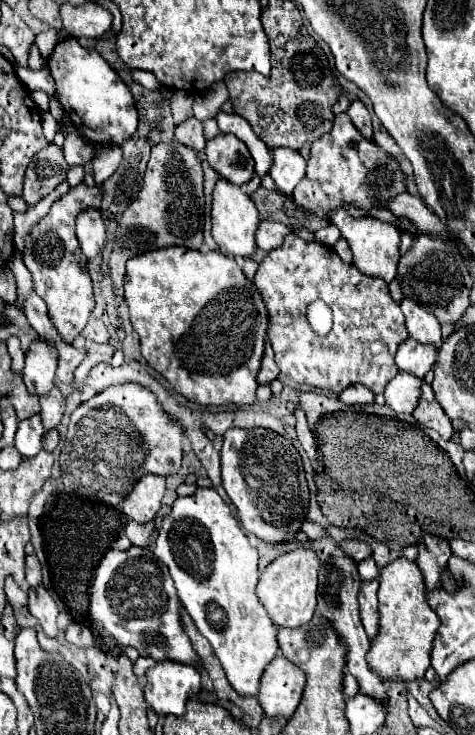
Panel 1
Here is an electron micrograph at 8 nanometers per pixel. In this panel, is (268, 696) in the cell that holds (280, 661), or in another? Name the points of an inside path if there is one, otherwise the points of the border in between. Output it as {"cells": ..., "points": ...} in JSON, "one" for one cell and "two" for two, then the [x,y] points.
{"cells":"one","points":[[279,679]]}

